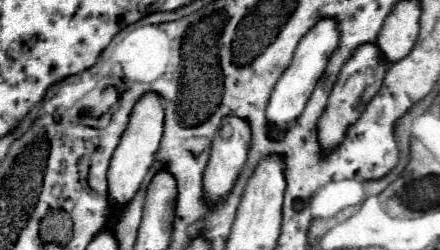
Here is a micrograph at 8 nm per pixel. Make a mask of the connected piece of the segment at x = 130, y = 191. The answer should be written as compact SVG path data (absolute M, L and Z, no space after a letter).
M147 92L145 96L141 96L141 100L137 100L137 104L133 106L127 130L123 132L121 142L113 152L111 166L109 166L109 172L107 172L109 200L111 202L125 204L139 190L141 180L145 178L145 174L149 172L149 168L153 166L153 160L157 156L157 148L161 144L161 136L163 136L163 128L165 128L163 122L165 122L163 98L157 92Z

